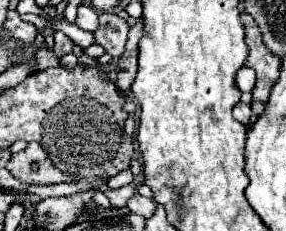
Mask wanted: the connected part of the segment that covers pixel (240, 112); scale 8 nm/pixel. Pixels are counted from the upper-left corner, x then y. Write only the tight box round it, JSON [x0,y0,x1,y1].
[234,103,252,127]

